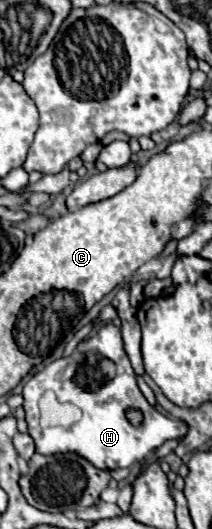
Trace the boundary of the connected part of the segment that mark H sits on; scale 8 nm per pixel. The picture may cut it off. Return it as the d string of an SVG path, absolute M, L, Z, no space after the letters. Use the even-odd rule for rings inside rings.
M102 323L96 327L94 335L80 341L78 347L70 357L56 359L50 363L44 371L30 377L30 381L24 385L22 391L24 397L24 411L26 411L26 423L28 423L28 435L36 443L36 453L40 455L56 455L56 453L76 453L90 461L98 469L118 469L118 467L130 467L134 461L142 461L148 457L156 447L160 447L168 439L184 437L188 431L188 425L178 419L170 419L162 413L158 413L142 395L142 391L136 385L136 375L130 365L130 359L122 347L122 335L120 329L112 323ZM102 357L108 357L116 365L116 375L112 379L104 379L98 363ZM86 373L84 379L94 381L96 375L104 379L100 389L88 391L76 383L76 375ZM46 389L52 389L60 403L72 403L82 411L82 417L78 423L70 427L40 427L40 409L38 399ZM136 407L144 413L144 421L140 427L132 427L126 419L126 409Z

